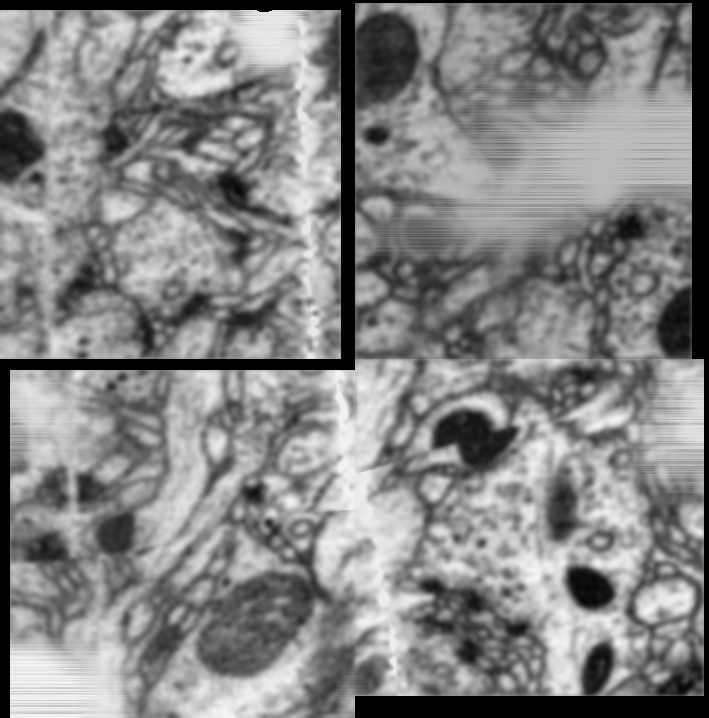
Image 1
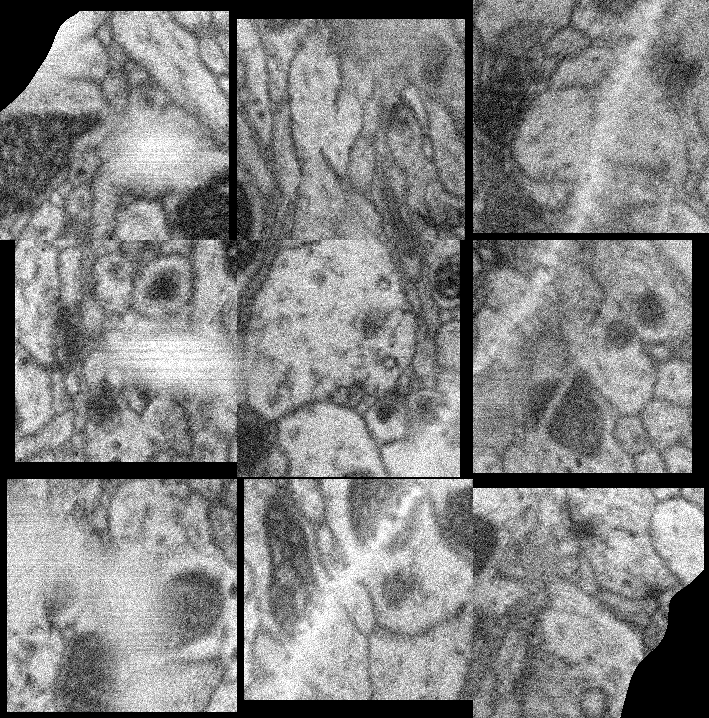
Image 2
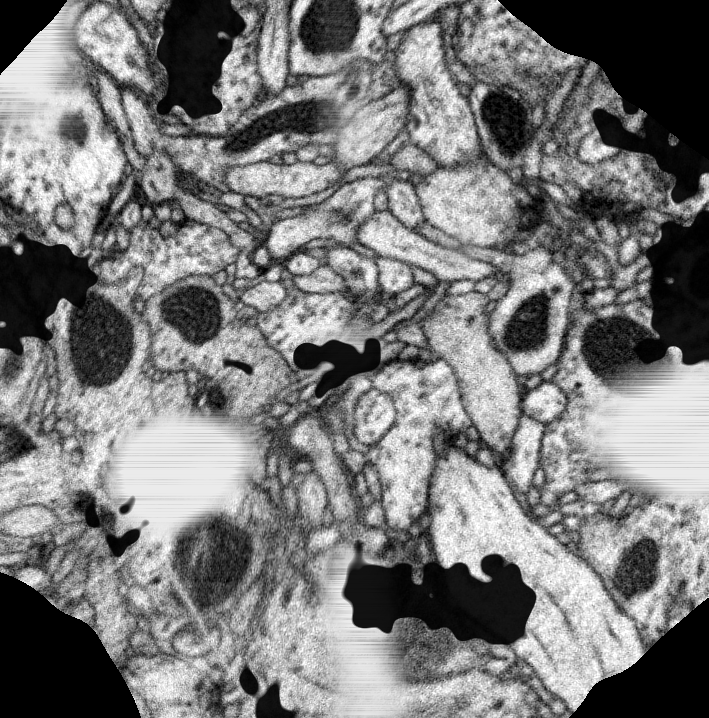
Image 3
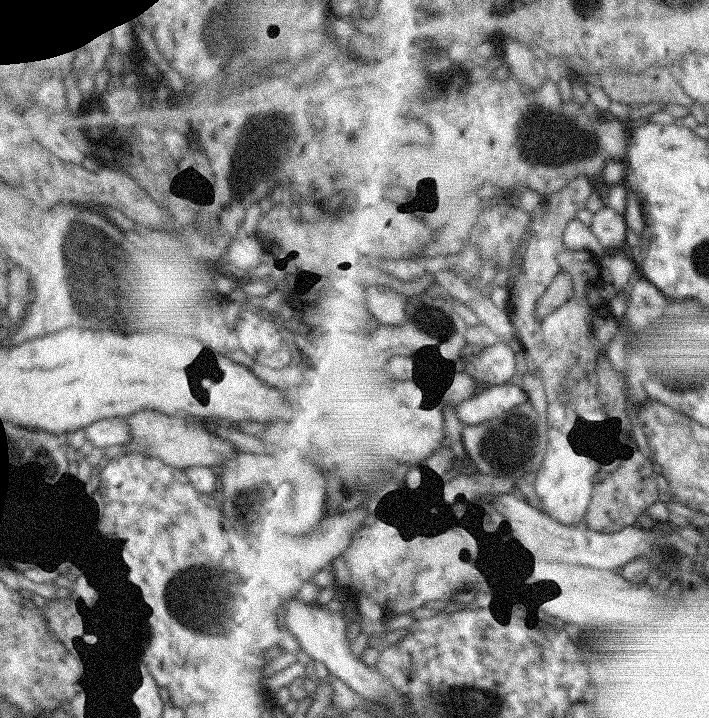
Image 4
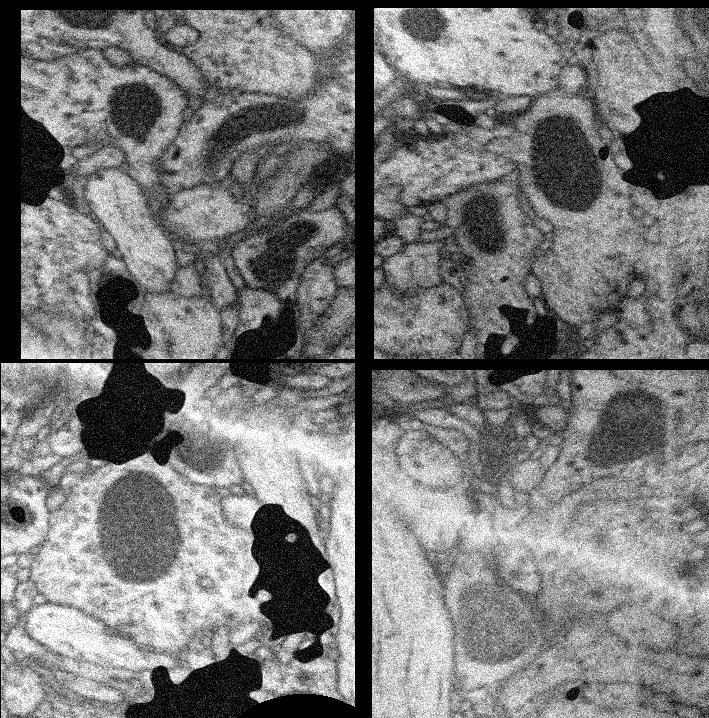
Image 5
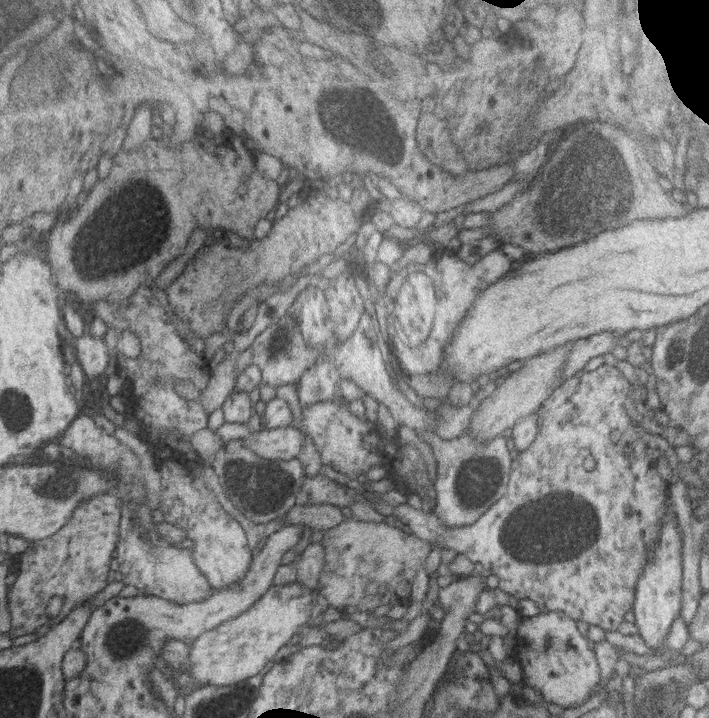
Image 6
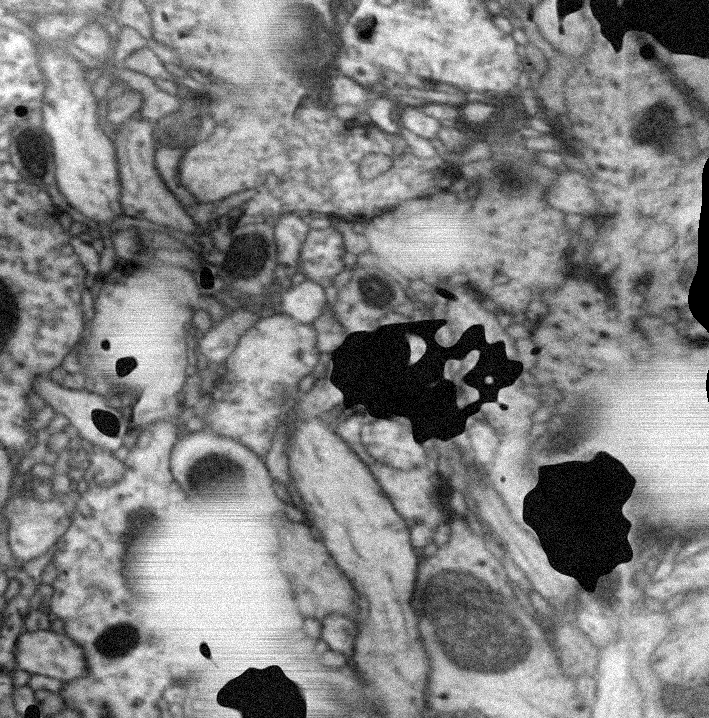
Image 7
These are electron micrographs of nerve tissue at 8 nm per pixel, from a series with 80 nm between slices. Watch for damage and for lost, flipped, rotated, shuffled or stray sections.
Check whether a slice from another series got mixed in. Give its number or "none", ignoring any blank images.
2

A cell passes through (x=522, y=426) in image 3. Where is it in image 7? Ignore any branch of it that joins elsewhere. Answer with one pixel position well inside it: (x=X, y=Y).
(x=337, y=632)

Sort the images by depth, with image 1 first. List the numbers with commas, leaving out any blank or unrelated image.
1, 7, 4, 6, 5, 3

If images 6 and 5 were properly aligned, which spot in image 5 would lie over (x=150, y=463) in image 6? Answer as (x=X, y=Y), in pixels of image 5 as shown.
(x=333, y=140)

